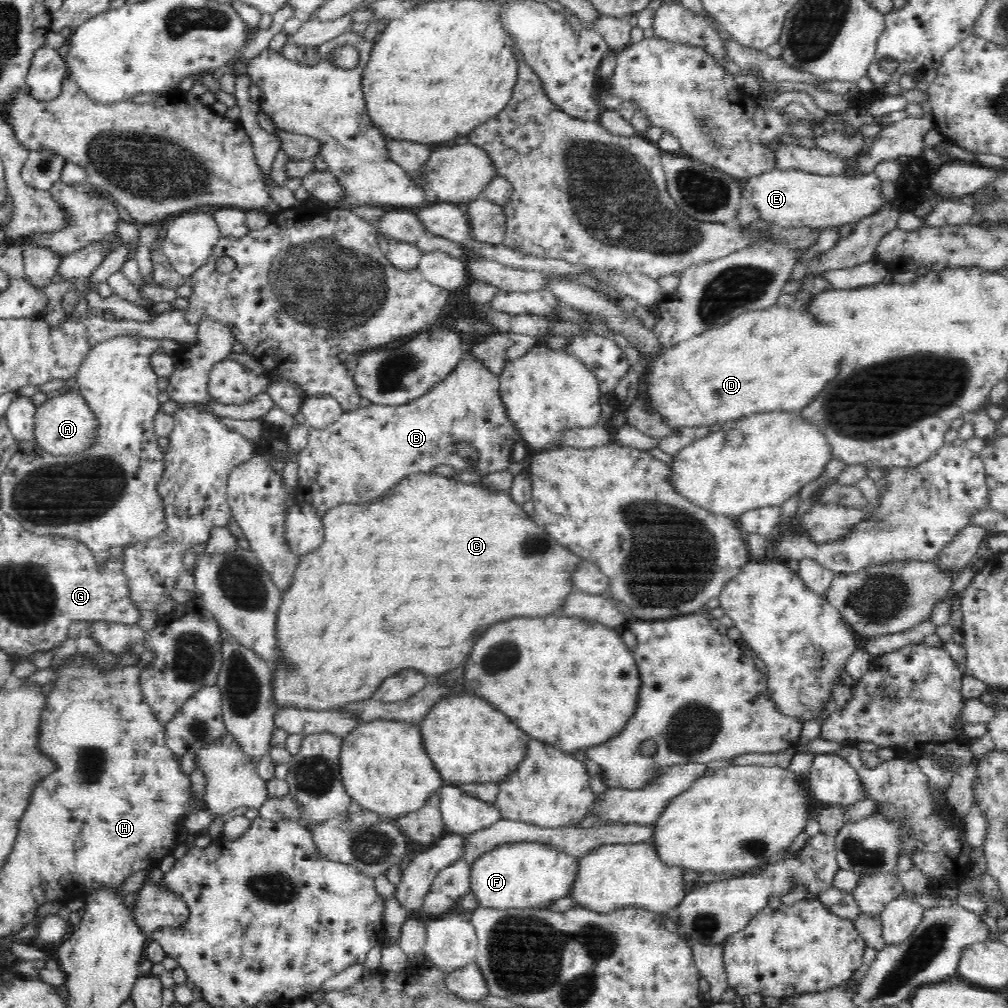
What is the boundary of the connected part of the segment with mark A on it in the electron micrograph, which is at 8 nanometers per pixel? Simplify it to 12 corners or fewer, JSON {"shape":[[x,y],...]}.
{"shape":[[75,390],[37,407],[33,444],[55,455],[91,443],[95,418]]}

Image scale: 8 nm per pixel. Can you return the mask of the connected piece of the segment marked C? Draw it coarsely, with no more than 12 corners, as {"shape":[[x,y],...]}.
{"shape":[[433,472],[333,506],[276,622],[314,711],[461,671],[580,555]]}

